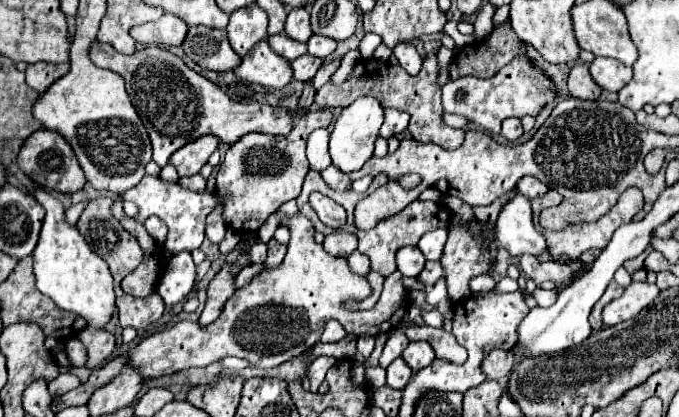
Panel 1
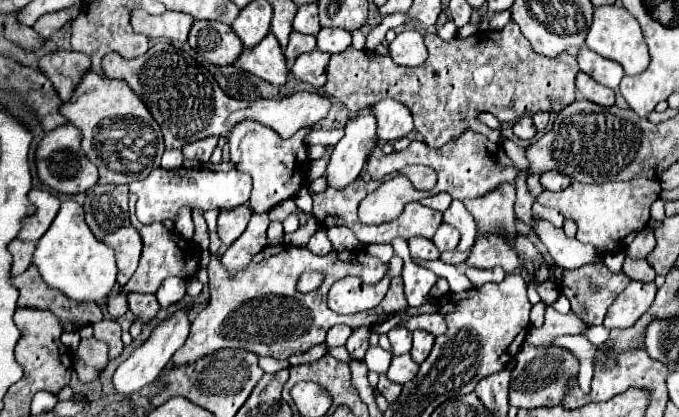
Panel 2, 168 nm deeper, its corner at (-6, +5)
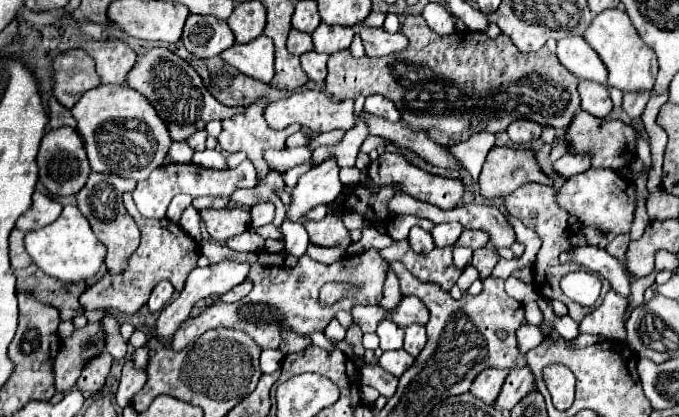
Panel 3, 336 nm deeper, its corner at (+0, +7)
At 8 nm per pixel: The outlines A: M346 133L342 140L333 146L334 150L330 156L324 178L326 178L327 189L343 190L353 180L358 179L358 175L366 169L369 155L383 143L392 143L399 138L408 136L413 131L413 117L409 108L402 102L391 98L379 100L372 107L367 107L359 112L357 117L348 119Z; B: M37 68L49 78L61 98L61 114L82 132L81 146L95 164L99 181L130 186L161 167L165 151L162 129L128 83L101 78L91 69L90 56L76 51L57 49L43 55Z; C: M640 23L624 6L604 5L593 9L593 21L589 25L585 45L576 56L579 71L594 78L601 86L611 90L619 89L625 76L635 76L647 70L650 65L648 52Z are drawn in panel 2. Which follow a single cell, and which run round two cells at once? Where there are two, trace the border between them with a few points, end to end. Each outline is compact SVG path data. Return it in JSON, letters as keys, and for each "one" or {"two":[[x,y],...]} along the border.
{"A":{"two":[[371,107],[369,112],[375,122],[374,135],[379,144]]},"B":{"two":[[91,69],[83,76],[69,100],[63,103]]},"C":{"two":[[585,45],[606,58],[615,61],[624,74]]}}

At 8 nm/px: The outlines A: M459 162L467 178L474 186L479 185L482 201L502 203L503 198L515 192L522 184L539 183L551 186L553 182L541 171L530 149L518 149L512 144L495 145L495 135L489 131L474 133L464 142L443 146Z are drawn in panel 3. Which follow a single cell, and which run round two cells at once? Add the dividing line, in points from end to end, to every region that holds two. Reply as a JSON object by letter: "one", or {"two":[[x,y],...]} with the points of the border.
{"A":{"two":[[495,145],[486,154],[483,161],[478,176],[479,184]]}}

